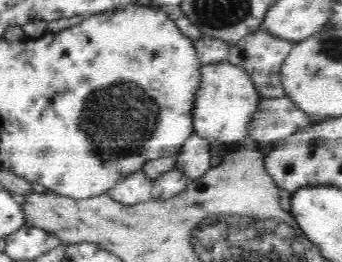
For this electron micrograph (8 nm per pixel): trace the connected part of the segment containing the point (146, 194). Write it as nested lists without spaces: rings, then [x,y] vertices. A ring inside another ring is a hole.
[[[141,169],[119,181],[107,194],[120,204],[135,206],[153,199],[152,190],[153,182]]]

